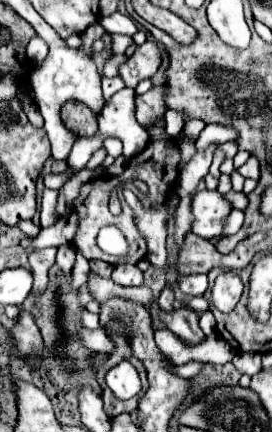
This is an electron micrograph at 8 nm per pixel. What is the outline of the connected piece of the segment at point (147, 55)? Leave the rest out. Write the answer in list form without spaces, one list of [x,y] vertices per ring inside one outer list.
[[[144,42],[136,48],[136,52],[120,66],[120,78],[126,86],[136,88],[136,84],[144,78],[152,78],[160,66],[162,54],[154,42]]]

